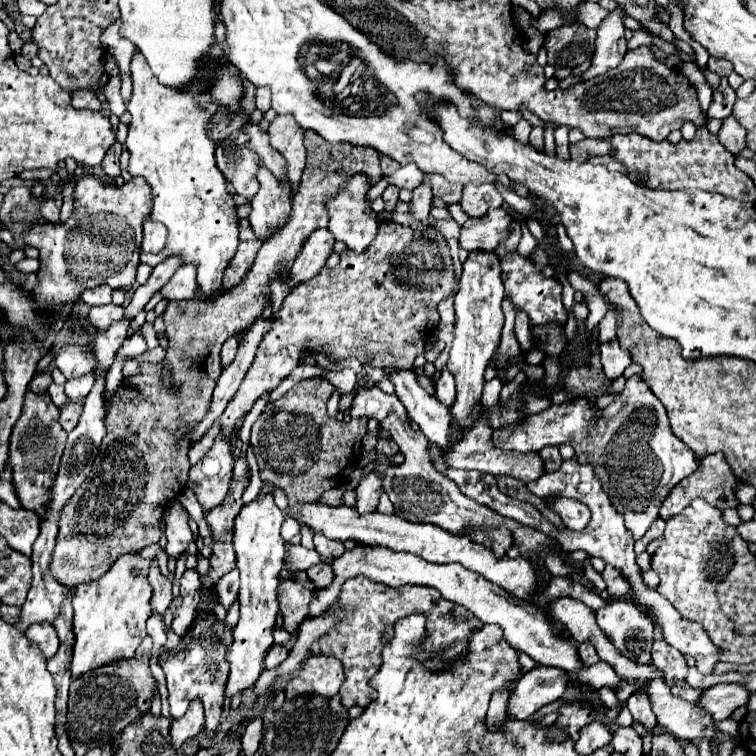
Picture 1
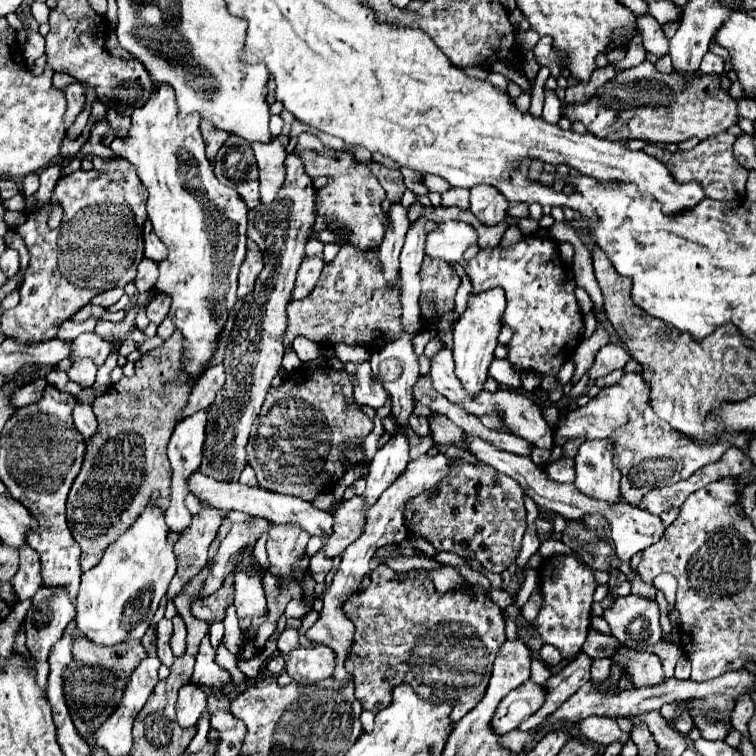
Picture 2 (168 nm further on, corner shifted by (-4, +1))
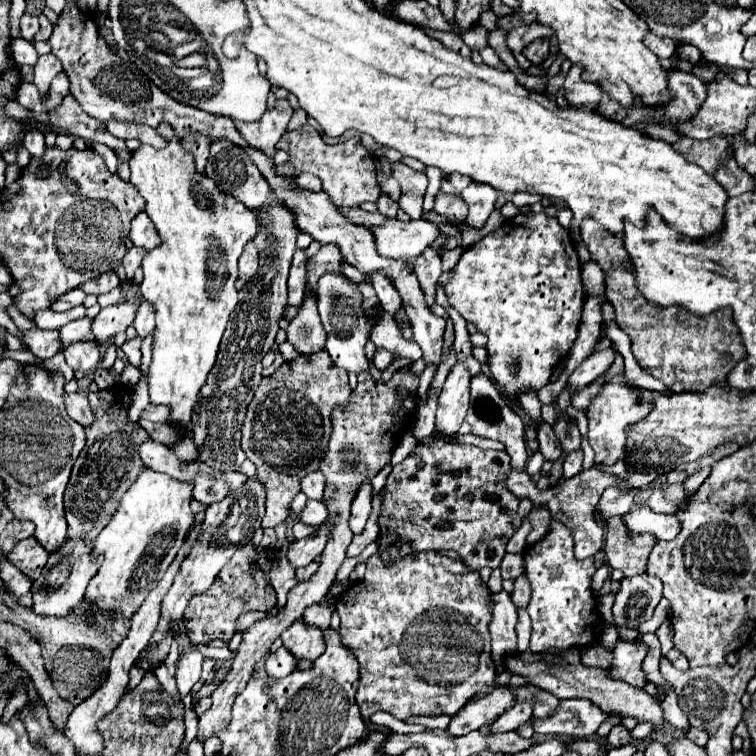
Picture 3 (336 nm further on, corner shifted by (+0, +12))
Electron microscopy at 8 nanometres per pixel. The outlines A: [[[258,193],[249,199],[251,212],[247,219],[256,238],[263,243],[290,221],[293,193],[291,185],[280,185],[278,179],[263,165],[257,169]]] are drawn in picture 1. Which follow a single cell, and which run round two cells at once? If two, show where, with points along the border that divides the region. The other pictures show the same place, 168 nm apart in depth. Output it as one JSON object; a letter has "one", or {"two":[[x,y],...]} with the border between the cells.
{"A":"one"}

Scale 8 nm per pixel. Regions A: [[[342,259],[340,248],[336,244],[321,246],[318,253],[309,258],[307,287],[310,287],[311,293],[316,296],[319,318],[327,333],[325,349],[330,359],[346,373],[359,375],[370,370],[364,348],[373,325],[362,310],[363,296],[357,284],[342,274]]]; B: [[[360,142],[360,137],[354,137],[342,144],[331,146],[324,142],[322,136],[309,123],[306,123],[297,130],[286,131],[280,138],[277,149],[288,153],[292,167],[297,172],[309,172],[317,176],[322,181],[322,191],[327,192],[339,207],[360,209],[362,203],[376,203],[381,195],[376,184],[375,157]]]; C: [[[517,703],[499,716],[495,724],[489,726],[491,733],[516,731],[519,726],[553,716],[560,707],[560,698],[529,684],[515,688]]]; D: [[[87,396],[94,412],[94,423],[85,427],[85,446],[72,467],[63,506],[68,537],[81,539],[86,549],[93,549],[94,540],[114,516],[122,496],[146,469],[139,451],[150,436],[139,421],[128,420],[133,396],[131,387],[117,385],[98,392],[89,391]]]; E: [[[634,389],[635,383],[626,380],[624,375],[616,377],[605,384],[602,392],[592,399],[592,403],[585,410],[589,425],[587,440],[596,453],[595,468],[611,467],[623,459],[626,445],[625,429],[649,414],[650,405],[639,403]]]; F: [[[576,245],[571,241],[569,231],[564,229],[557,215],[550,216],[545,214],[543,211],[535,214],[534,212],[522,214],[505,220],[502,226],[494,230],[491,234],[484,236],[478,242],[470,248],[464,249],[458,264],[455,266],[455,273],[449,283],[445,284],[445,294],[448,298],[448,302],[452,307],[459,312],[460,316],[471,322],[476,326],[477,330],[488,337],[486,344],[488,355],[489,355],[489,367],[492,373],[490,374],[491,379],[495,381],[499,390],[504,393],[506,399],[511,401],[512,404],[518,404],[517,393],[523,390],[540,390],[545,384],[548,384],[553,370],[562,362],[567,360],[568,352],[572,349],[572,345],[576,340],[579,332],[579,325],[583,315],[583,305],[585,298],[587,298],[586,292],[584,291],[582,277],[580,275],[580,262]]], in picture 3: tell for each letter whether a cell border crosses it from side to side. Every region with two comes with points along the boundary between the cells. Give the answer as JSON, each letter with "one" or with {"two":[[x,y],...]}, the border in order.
{"A":{"two":[[341,274],[325,273],[317,282],[314,294]]},"B":"one","C":{"two":[[517,703],[526,700],[530,700],[533,703],[531,719]]},"D":"one","E":"one","F":"one"}

